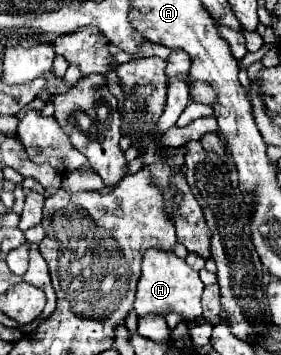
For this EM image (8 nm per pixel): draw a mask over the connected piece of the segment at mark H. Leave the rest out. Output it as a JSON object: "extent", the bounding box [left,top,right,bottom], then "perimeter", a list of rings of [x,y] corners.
{"extent":[134,248,204,330],"perimeter":[[[150,248],[142,258],[142,276],[138,280],[134,310],[138,312],[138,316],[170,314],[170,330],[174,330],[178,322],[196,320],[202,316],[202,306],[200,306],[202,290],[204,290],[204,284],[198,272],[194,272],[186,264],[186,260],[178,258],[174,252]]]}

